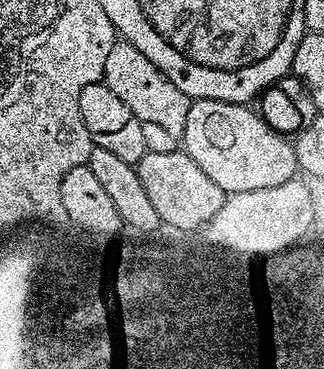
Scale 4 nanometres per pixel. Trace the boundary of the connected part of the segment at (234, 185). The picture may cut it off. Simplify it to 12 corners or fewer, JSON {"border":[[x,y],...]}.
{"border":[[192,100],[183,151],[225,194],[278,186],[295,147],[250,109]]}

